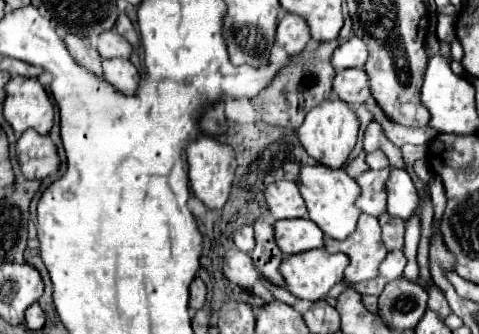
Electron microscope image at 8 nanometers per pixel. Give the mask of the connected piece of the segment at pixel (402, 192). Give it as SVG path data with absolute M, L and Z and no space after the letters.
M390 167L386 193L388 193L388 213L394 213L394 217L408 219L418 205L418 191L406 169Z

